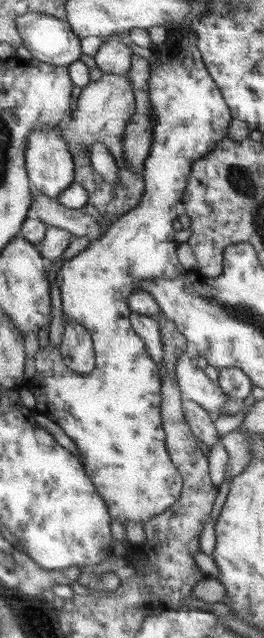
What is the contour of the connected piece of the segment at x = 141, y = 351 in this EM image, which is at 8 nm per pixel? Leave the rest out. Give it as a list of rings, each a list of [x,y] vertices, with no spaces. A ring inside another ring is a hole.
[[[180,26],[177,29],[168,30],[165,42],[159,44],[159,46],[152,44],[150,48],[156,58],[155,61],[151,61],[151,76],[149,76],[149,88],[147,88],[147,93],[149,93],[149,100],[153,109],[154,129],[152,130],[151,152],[149,152],[148,159],[144,162],[144,169],[142,170],[145,185],[144,196],[141,197],[139,204],[135,208],[132,208],[128,213],[121,215],[116,221],[114,220],[112,223],[108,224],[103,236],[98,240],[91,241],[86,249],[79,252],[76,256],[73,256],[70,261],[59,264],[54,274],[54,279],[61,291],[61,304],[63,306],[62,310],[64,316],[68,316],[70,320],[79,323],[81,326],[85,326],[92,333],[92,342],[95,344],[96,368],[89,374],[77,374],[77,371],[74,371],[65,362],[61,345],[51,346],[45,340],[42,342],[40,349],[36,352],[34,357],[36,373],[32,379],[24,383],[26,387],[34,393],[36,405],[33,410],[37,411],[39,414],[43,414],[43,416],[48,416],[49,420],[57,423],[63,429],[63,432],[74,440],[78,454],[82,454],[80,456],[80,461],[84,463],[84,470],[91,476],[92,482],[97,487],[97,493],[101,495],[101,499],[105,499],[105,503],[108,504],[109,510],[113,516],[113,521],[117,520],[117,522],[121,524],[131,521],[141,525],[147,521],[151,521],[153,517],[157,517],[157,514],[161,514],[164,510],[167,510],[169,506],[172,506],[179,499],[179,495],[181,495],[184,489],[181,473],[170,459],[164,441],[166,434],[164,433],[163,427],[163,412],[160,410],[160,402],[163,400],[163,383],[160,379],[160,369],[159,366],[157,366],[157,362],[148,353],[144,339],[133,330],[128,297],[131,296],[133,292],[137,292],[136,286],[141,280],[172,279],[186,273],[187,269],[180,264],[176,253],[176,246],[178,243],[175,241],[176,231],[173,229],[173,220],[184,211],[182,205],[184,190],[187,188],[189,177],[192,174],[193,161],[206,157],[216,149],[219,142],[228,134],[230,123],[233,121],[231,108],[228,106],[223,92],[220,91],[217,83],[209,74],[208,67],[201,58],[201,53],[197,50],[197,33],[195,33],[195,31],[189,32],[189,30],[185,30],[185,28],[181,28]]]

